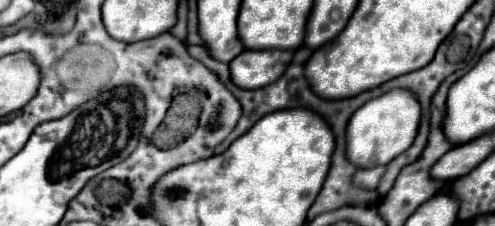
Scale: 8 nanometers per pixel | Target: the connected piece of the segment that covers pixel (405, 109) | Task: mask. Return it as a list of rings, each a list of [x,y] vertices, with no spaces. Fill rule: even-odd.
[[[389,90],[377,98],[371,98],[349,120],[347,158],[359,168],[389,164],[395,156],[399,156],[413,144],[419,130],[419,122],[421,122],[421,104],[417,102],[417,98],[413,98],[413,94],[409,94],[409,90]]]

